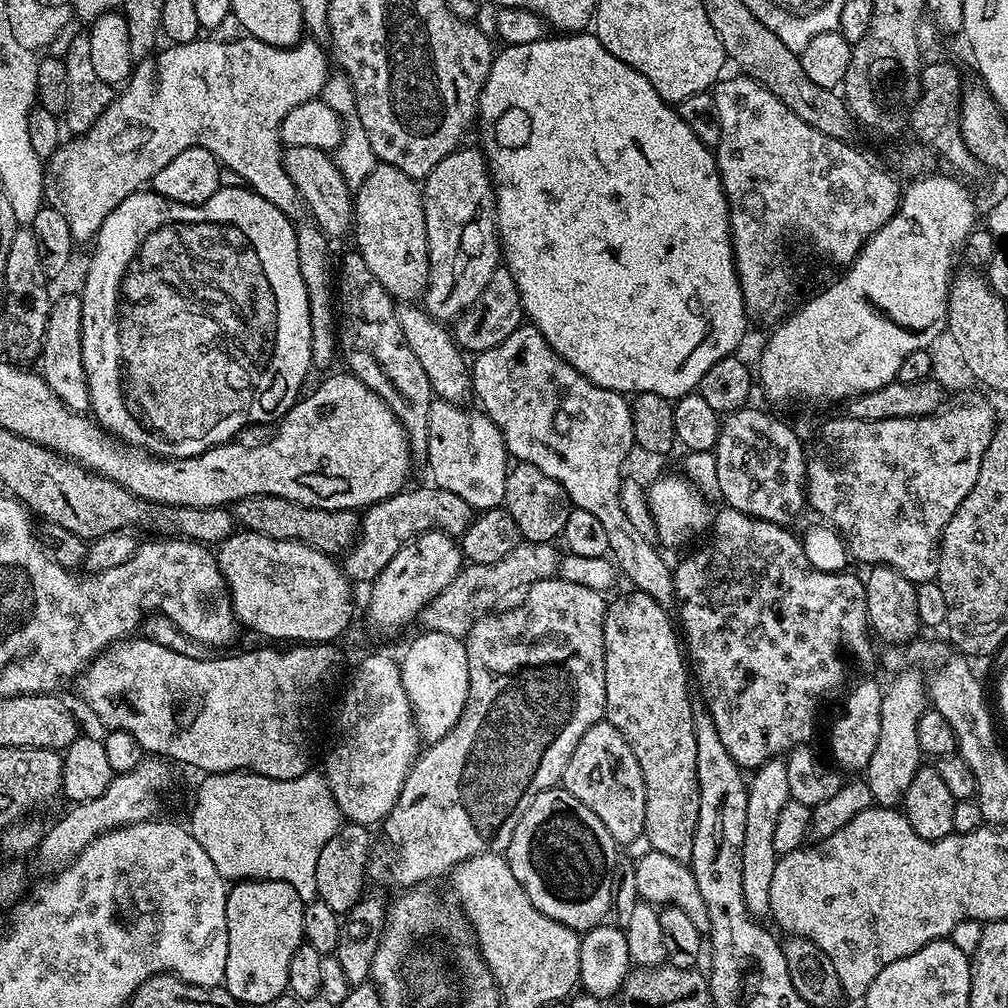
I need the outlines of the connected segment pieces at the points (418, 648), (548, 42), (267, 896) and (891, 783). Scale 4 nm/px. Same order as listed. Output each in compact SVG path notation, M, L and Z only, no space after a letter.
M421 631L419 635L409 642L404 657L399 657L398 663L402 686L406 690L406 698L412 707L412 718L416 721L419 739L424 740L424 742L431 742L440 740L458 722L458 718L466 706L470 674L468 673L468 659L464 649L464 640L461 637L425 631Z
M556 34L553 37L553 40L545 38L538 42L509 44L501 47L501 52L499 49L493 55L490 74L486 78L486 86L482 86L480 104L476 108L478 128L480 124L480 143L478 144L482 149L484 159L487 161L488 172L492 178L492 185L495 188L496 230L500 234L500 250L503 263L510 270L510 274L518 286L518 294L524 307L525 317L540 331L542 338L546 338L548 345L566 363L574 366L574 370L578 370L578 374L582 374L587 380L594 382L598 386L602 386L606 390L614 390L621 394L635 394L638 392L658 394L662 398L675 402L680 397L687 396L689 392L697 391L702 382L702 374L706 374L706 370L710 370L710 366L714 366L714 362L722 362L722 358L733 355L737 351L736 347L744 340L744 331L750 328L750 321L744 309L742 290L736 277L736 263L734 262L734 254L732 253L732 231L730 230L730 218L728 217L728 203L726 202L726 194L724 193L724 187L718 174L716 157L713 149L707 148L698 138L698 134L694 134L694 130L690 130L690 126L686 126L686 122L680 117L679 111L669 101L663 100L658 94L658 90L654 90L654 86L650 86L647 78L642 74L638 74L638 70L634 70L626 62L614 58L614 54L610 54L610 50L606 50L606 46L602 46L602 42L594 34Z
M242 880L233 883L228 890L228 901L226 902L226 930L228 931L228 953L226 954L226 974L224 975L223 987L228 988L227 995L233 1001L241 1000L244 1004L264 1004L271 1005L272 1001L280 996L285 995L288 987L288 971L290 970L290 958L294 958L294 950L298 950L298 946L305 943L303 932L303 912L306 901L298 898L298 894L294 890L294 886L290 886L281 880Z
M904 670L893 675L892 685L884 688L882 698L882 731L878 734L878 747L870 758L866 779L873 801L881 808L903 805L904 795L914 782L914 774L922 766L922 753L918 746L918 718L929 707L926 680L916 670Z

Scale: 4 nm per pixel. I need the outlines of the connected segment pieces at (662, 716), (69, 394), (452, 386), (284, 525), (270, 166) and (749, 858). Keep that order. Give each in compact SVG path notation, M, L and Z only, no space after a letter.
M628 590L625 596L618 597L613 604L611 601L604 610L604 665L605 717L615 726L618 734L626 738L630 750L634 750L634 758L638 758L642 782L646 786L644 836L646 841L648 840L647 847L653 852L670 854L670 858L675 860L691 861L700 805L696 773L698 746L694 742L694 705L688 697L690 670L686 665L686 654L669 609L658 606L658 602L650 598L650 594L635 590Z
M79 295L56 296L46 322L44 349L40 352L38 371L58 394L58 398L71 412L87 413L90 408L90 390L82 362L82 302Z
M400 302L396 305L396 317L402 326L402 334L406 334L406 346L414 350L418 362L422 362L422 370L426 370L426 378L430 378L433 393L439 399L461 406L473 399L472 369L470 360L456 343L455 335L448 332L441 321L432 317L424 307L416 302Z
M251 496L238 500L234 505L234 516L241 529L257 532L275 540L302 542L319 552L343 553L356 543L360 534L361 517L351 508L346 510L324 510L307 508L293 500L277 496Z
M197 38L186 42L185 44L172 44L168 48L161 47L159 51L151 56L147 56L145 60L139 61L133 67L131 76L128 77L123 85L122 91L115 97L112 104L102 113L97 121L84 133L73 135L71 138L65 139L60 147L56 149L54 155L47 157L46 160L46 179L44 182L44 198L47 207L58 210L58 214L62 214L62 218L66 218L66 223L70 226L70 234L73 241L80 240L91 241L96 235L96 231L102 226L102 222L106 222L106 214L110 214L110 210L114 210L114 206L118 206L118 202L122 202L126 198L130 198L130 194L141 191L154 178L154 174L158 174L158 170L162 170L162 166L166 166L166 162L170 162L170 158L175 158L178 154L182 154L182 150L187 148L205 148L210 150L210 154L214 154L216 159L220 161L225 169L228 168L236 176L241 176L243 183L252 191L257 192L262 198L266 198L266 202L270 202L274 206L278 206L278 210L282 210L282 214L286 214L288 219L295 222L296 241L298 242L298 270L302 274L302 282L306 286L306 298L310 306L310 334L312 335L312 368L309 370L304 379L303 391L305 393L313 392L320 385L321 374L327 373L333 367L332 359L338 356L338 301L336 298L336 285L338 283L337 273L334 271L334 256L332 260L332 248L330 240L320 231L315 221L309 218L309 210L300 196L298 189L295 188L294 182L290 180L290 175L286 174L283 168L282 141L280 138L280 127L286 118L286 114L290 114L290 110L294 110L294 106L302 106L302 102L314 100L319 97L322 86L328 81L330 75L330 60L324 52L309 38L301 39L300 43L292 45L291 48L275 48L261 40L251 38L243 38L244 40L232 40L227 44L224 40L204 40L205 38Z
M780 758L767 760L751 773L747 786L746 834L742 838L742 898L746 900L752 917L764 918L760 916L769 915L770 881L774 878L774 866L778 859L774 850L774 829L778 827L778 818L786 802L792 799L785 761Z

